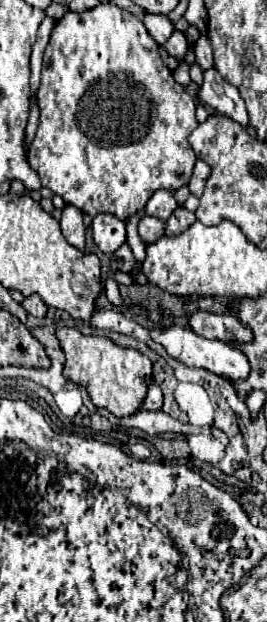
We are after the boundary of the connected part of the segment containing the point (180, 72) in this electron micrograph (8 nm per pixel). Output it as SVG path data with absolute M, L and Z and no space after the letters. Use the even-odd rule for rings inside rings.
M181 61L178 67L173 71L173 77L175 81L182 86L187 86L190 84L190 65L188 65L185 61Z

